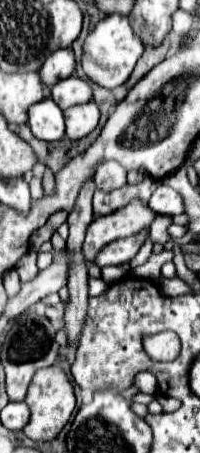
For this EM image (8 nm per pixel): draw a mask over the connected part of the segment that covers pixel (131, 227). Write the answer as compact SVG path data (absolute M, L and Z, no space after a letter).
M133 200L127 206L107 216L99 216L87 228L83 240L83 258L87 260L87 264L91 264L91 260L95 260L95 256L99 254L99 248L107 246L117 238L127 238L137 234L139 230L149 226L153 218L155 212L151 212L151 208L141 200Z

